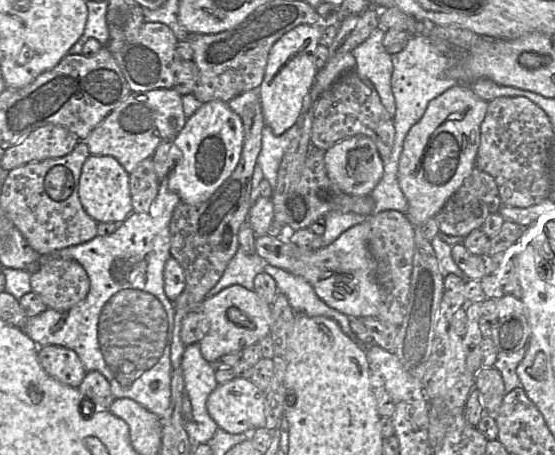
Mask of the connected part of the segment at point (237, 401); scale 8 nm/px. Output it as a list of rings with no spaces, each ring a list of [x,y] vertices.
[[[234,378],[221,384],[210,394],[207,411],[220,429],[230,434],[251,434],[259,428],[266,428],[265,393],[250,380]]]

